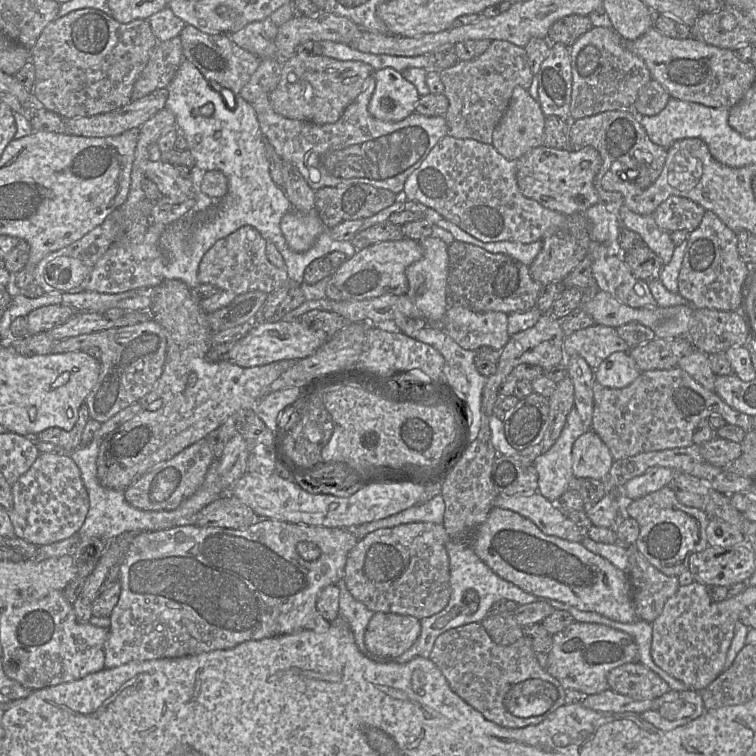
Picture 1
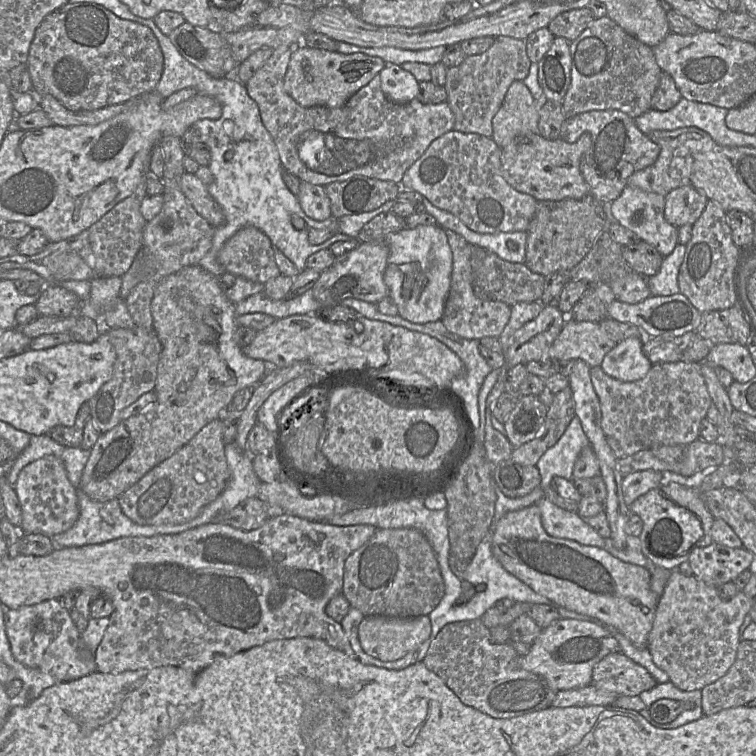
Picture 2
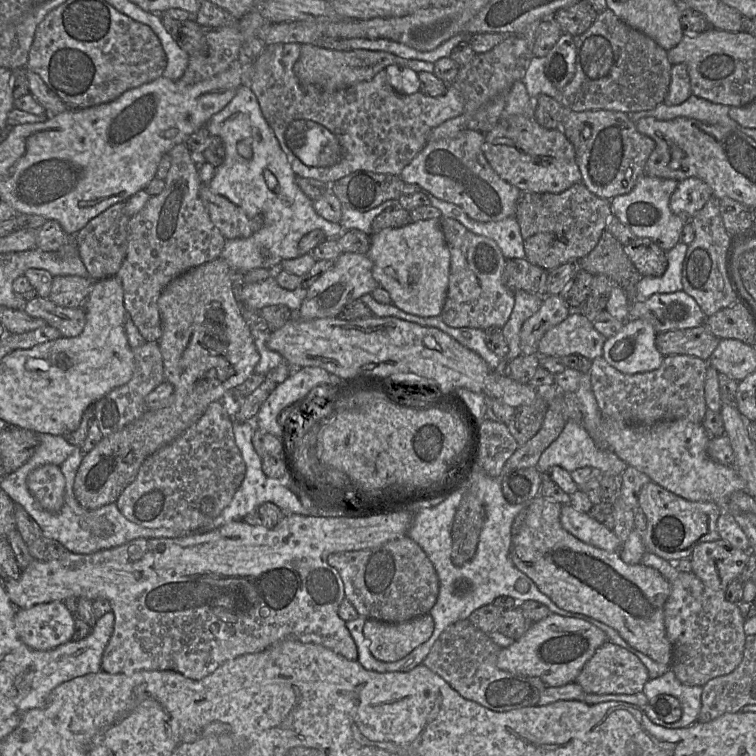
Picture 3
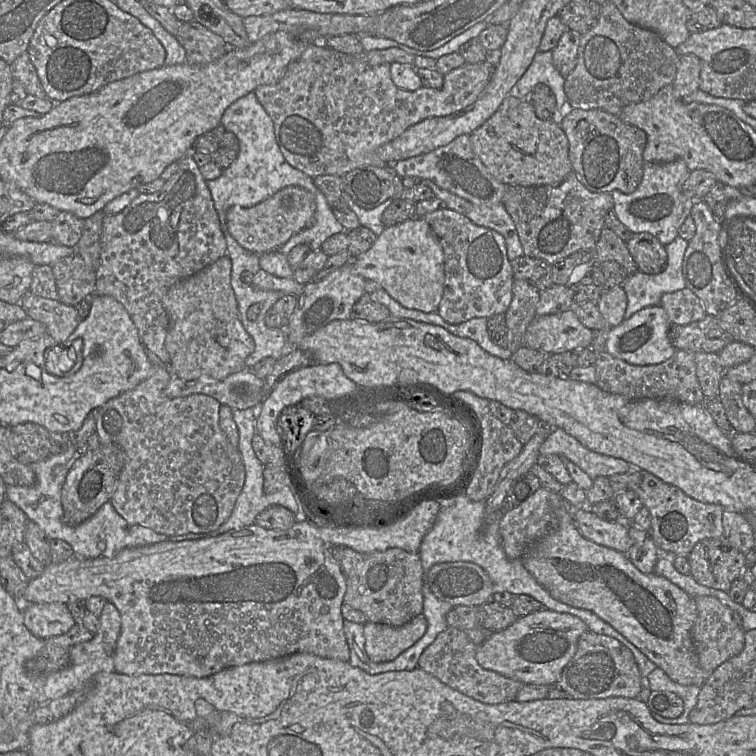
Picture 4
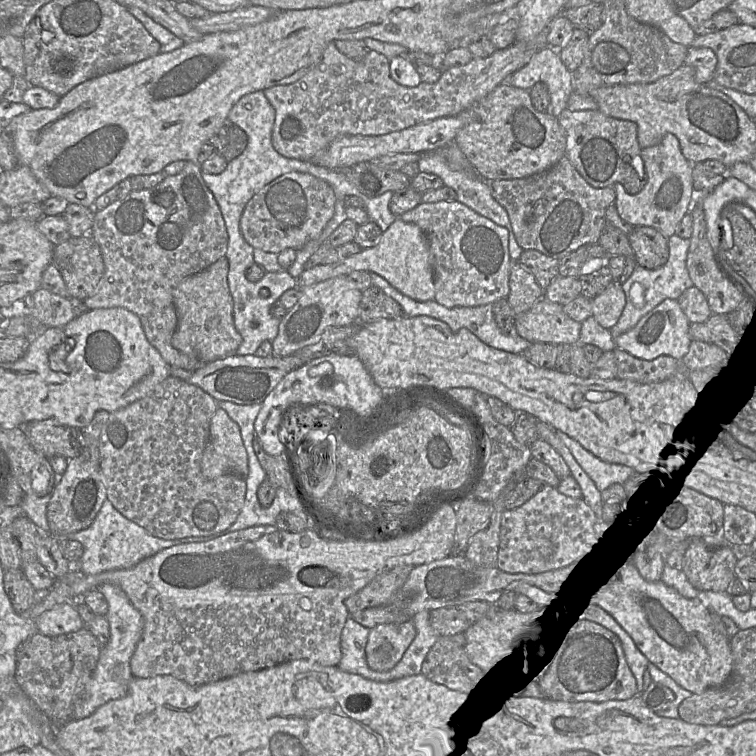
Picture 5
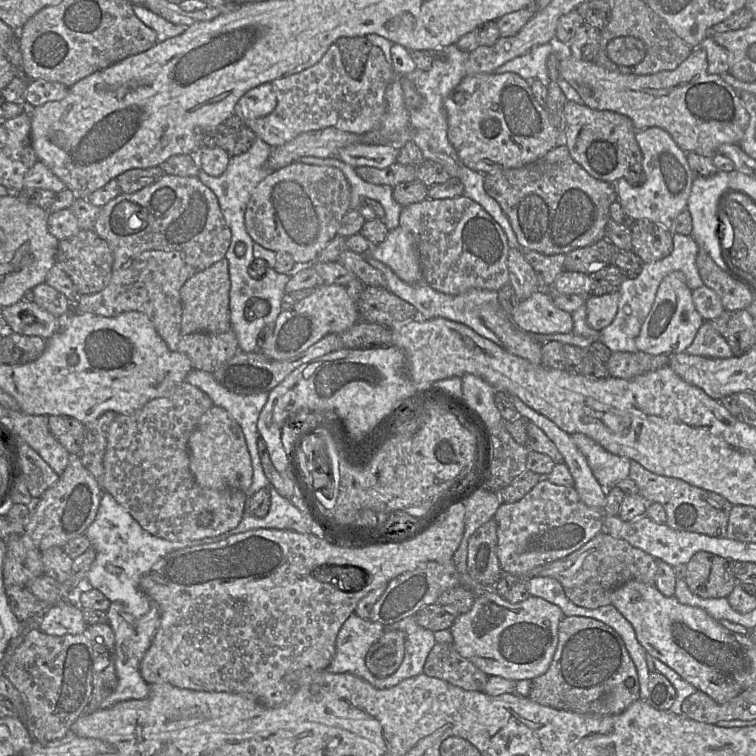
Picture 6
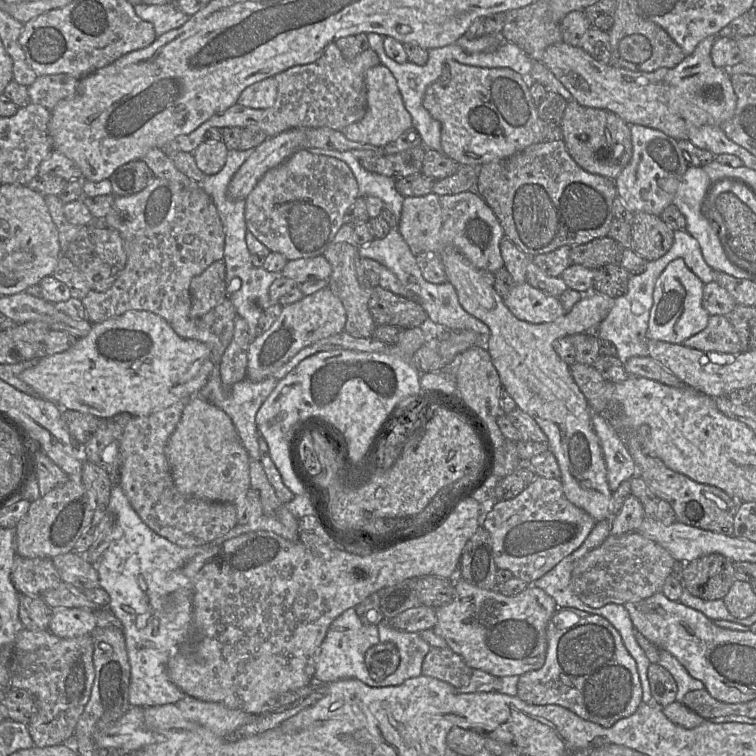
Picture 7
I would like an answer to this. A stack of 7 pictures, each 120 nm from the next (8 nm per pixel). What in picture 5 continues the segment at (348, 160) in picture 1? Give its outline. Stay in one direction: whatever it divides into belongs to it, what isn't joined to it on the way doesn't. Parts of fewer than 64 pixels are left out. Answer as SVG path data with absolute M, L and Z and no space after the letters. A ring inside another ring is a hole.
M546 27L530 41L515 41L507 48L495 50L488 57L473 57L464 65L444 68L437 82L421 81L415 87L400 85L392 79L389 59L383 54L370 50L361 60L353 60L339 52L335 44L330 42L325 47L320 62L301 78L290 84L275 85L263 90L275 110L271 137L273 148L286 158L310 162L318 152L341 136L384 135L436 118L458 115L503 83L508 75L525 66L535 53L547 45L548 32L549 27Z

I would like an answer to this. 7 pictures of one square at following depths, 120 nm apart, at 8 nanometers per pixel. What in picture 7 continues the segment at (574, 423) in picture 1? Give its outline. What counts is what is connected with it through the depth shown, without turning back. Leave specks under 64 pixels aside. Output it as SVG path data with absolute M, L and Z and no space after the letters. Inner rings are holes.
M592 413L592 425L600 441L608 485L611 492L614 492L623 481L628 481L637 474L637 466L623 437L600 413Z

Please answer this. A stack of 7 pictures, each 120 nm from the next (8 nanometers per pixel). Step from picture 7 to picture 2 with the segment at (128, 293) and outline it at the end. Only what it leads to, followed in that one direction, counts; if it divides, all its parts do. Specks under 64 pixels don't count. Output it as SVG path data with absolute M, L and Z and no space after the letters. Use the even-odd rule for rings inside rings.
M165 136L160 141L164 154L163 206L160 212L147 221L143 231L143 250L147 252L150 274L139 282L129 293L124 302L136 326L153 330L151 302L159 282L184 267L196 266L212 246L215 228L212 227L188 202L180 186L182 175L186 172L183 161L185 152L181 138Z

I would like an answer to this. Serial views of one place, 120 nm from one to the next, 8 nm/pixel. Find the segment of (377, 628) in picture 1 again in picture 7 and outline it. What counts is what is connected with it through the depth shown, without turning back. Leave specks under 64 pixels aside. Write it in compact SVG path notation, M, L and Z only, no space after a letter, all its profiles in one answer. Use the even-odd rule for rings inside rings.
M391 642L371 646L365 654L365 665L375 681L384 680L394 673L399 666L400 655L397 647Z

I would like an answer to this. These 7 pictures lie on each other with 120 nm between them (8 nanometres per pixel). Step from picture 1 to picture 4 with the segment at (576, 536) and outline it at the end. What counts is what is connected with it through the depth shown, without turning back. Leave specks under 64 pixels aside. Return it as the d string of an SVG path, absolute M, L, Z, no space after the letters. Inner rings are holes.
M588 506L573 508L573 520L579 532L588 540L625 554L630 546L629 523L624 520L606 521L595 515Z

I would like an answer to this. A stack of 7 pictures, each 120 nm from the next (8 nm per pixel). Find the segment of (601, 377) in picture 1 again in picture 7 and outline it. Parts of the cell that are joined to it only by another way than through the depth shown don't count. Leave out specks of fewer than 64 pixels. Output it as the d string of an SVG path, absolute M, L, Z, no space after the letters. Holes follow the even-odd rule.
M679 258L670 262L654 287L647 340L682 344L688 338L704 330L710 318L710 314L702 305L704 286L705 284L686 266L683 259Z

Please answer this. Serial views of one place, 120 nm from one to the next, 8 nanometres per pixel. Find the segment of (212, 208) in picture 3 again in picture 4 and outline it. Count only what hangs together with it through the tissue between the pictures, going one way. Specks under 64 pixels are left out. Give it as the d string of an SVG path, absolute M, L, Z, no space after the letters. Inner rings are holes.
M287 186L266 200L249 208L232 206L226 212L226 223L231 236L245 249L261 255L278 250L294 234L313 223L315 197L300 186Z

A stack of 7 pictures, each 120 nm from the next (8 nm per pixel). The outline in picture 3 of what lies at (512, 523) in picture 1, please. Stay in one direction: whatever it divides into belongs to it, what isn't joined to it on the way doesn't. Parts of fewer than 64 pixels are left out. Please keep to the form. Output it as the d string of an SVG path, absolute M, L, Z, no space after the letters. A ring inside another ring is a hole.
M538 495L526 506L526 516L519 530L512 535L510 558L514 566L527 575L561 609L589 616L614 629L630 646L655 662L670 665L672 646L666 635L664 605L671 585L655 568L625 563L618 552L606 551L586 544L561 525L562 504Z

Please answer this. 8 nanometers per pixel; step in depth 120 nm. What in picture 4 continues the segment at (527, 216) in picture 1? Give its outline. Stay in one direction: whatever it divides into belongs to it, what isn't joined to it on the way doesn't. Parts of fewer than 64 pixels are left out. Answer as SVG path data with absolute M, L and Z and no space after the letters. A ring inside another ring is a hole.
M460 135L445 146L393 164L401 177L414 177L420 181L432 181L438 187L449 191L475 205L492 206L502 203L506 184L497 181L473 151L469 135Z

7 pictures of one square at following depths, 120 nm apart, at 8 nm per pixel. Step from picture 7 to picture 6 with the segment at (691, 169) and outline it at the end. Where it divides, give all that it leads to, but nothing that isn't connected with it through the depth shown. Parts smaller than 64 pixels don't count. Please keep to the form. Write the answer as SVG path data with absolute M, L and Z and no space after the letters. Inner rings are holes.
M718 171L711 177L695 177L686 207L692 217L694 239L698 237L703 241L701 235L704 235L705 224L707 230L719 230L718 200L736 190L729 187L729 172Z

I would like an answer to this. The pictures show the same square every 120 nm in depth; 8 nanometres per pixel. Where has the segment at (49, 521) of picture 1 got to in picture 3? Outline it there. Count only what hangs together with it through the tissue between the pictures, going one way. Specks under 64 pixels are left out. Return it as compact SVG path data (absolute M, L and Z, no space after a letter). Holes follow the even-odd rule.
M44 464L34 469L27 477L27 487L43 509L56 513L63 507L65 477L60 466Z

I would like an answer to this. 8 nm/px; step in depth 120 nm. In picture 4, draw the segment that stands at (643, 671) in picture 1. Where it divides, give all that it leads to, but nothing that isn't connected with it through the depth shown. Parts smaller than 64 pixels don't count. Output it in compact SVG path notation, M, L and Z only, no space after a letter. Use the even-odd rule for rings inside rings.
M588 630L580 636L574 656L552 687L556 687L571 699L633 699L641 691L642 677L634 656L627 647L615 638Z

